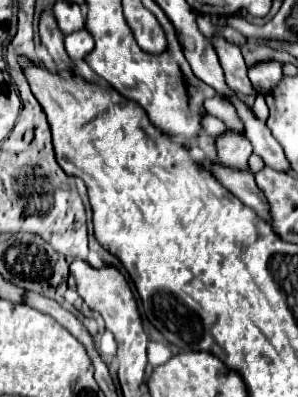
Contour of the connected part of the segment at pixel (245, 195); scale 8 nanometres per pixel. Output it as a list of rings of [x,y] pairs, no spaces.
[[[219,165],[213,171],[215,171],[215,177],[219,177],[221,183],[229,191],[233,191],[235,195],[239,195],[239,199],[245,205],[251,205],[259,215],[263,215],[263,219],[267,223],[271,223],[271,213],[267,211],[267,199],[265,199],[263,191],[259,191],[259,187],[255,185],[255,177],[249,171],[229,169],[225,165]]]

